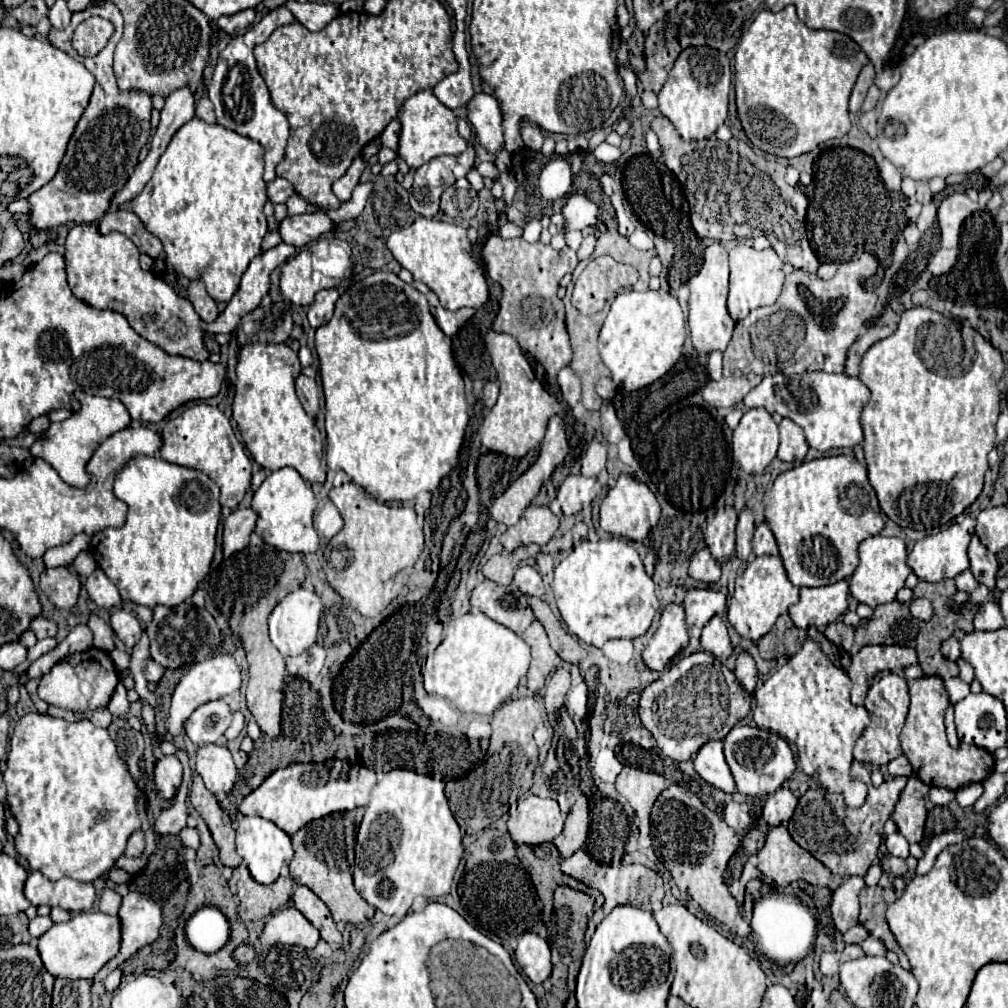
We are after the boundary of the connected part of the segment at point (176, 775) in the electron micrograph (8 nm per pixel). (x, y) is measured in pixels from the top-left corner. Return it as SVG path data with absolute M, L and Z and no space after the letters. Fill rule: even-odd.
M161 757L155 763L155 789L161 799L173 799L181 785L181 763L177 757Z

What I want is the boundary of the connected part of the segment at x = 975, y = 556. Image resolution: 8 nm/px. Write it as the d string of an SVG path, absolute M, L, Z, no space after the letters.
M973 533L969 543L969 561L971 561L971 573L979 583L985 583L989 589L995 587L995 573L999 569L997 557L979 543L979 537Z

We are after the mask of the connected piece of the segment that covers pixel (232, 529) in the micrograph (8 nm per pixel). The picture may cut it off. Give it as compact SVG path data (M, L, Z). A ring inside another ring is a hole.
M239 507L223 521L223 555L229 557L249 545L249 535L255 529L257 511L251 507Z

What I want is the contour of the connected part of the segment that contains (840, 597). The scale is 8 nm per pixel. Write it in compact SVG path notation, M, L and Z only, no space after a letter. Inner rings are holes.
M837 581L825 587L803 587L801 599L789 609L793 623L801 629L815 627L825 631L825 627L837 621L849 605L849 585L847 581Z

